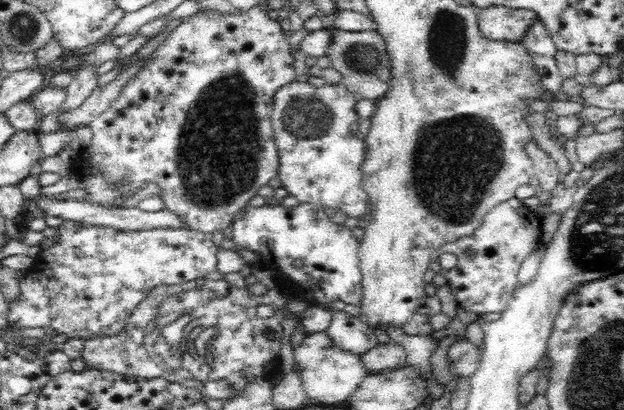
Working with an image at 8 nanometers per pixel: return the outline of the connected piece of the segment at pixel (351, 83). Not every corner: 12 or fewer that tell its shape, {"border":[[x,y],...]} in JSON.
{"border":[[332,24],[325,56],[354,100],[384,98],[390,80],[375,29]]}

